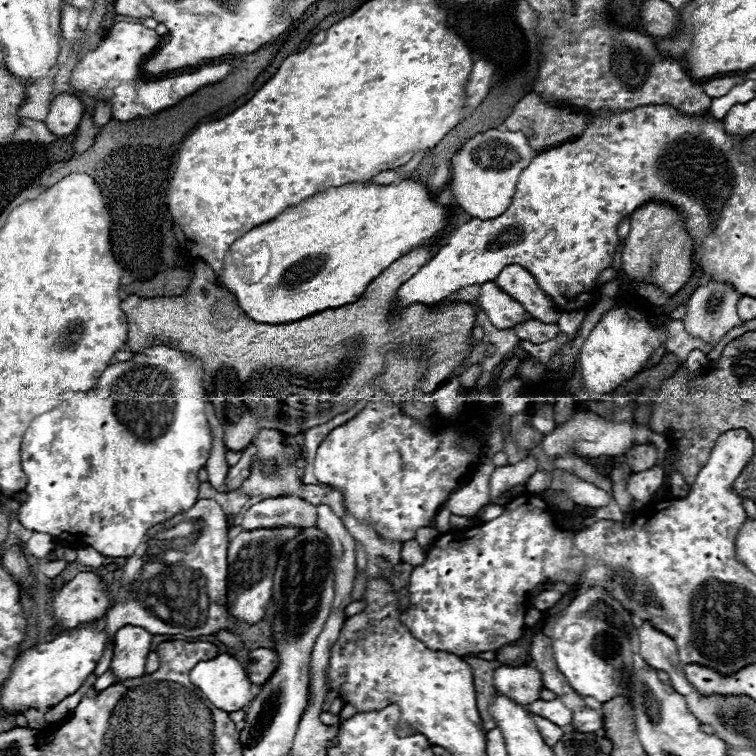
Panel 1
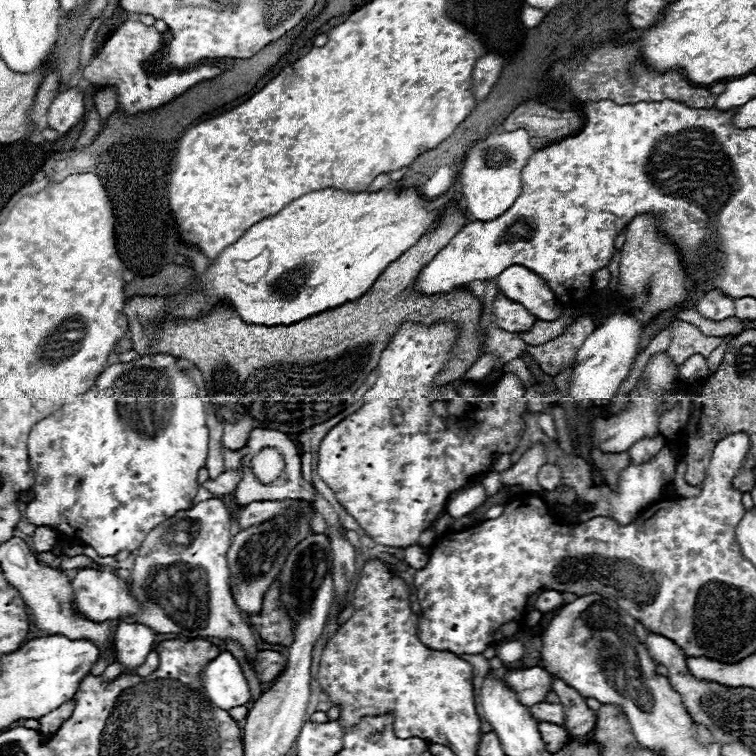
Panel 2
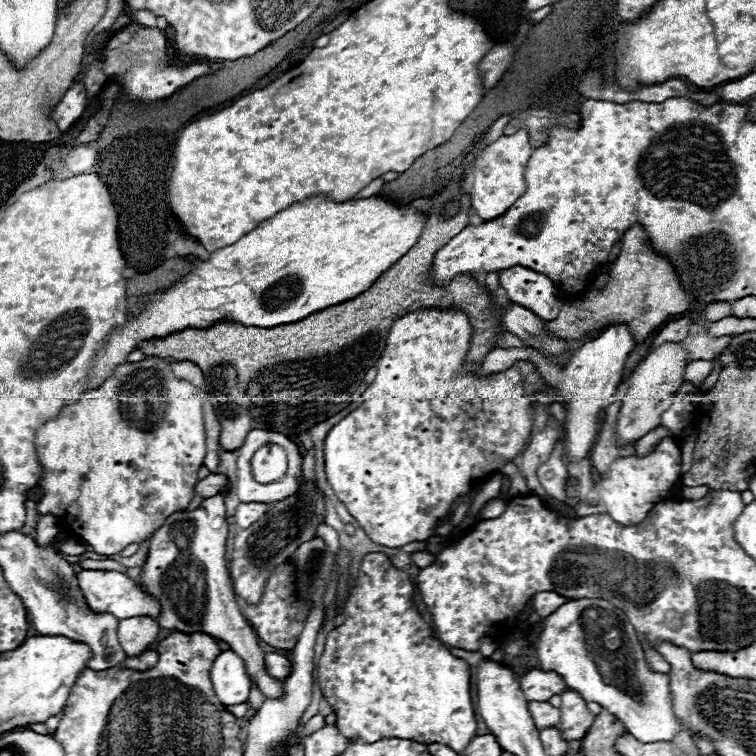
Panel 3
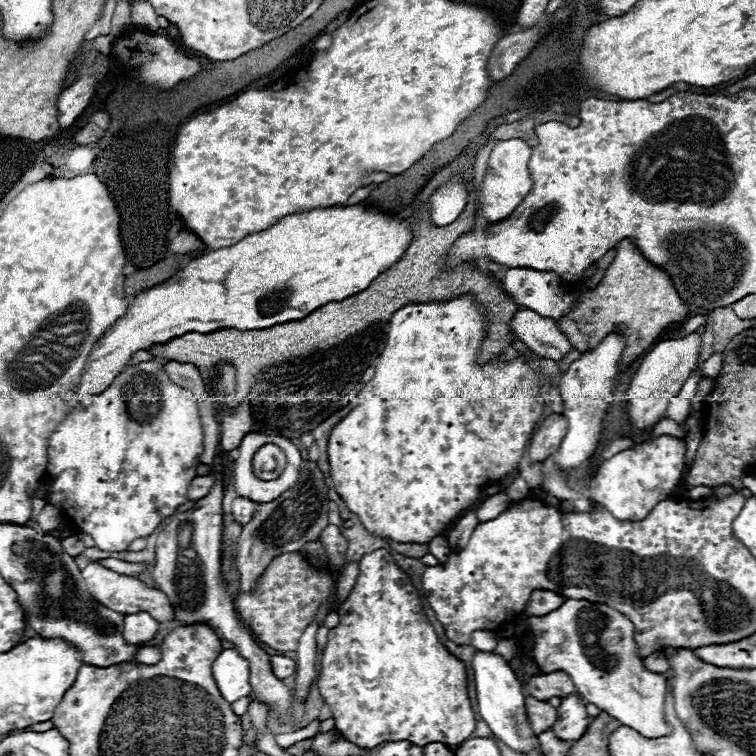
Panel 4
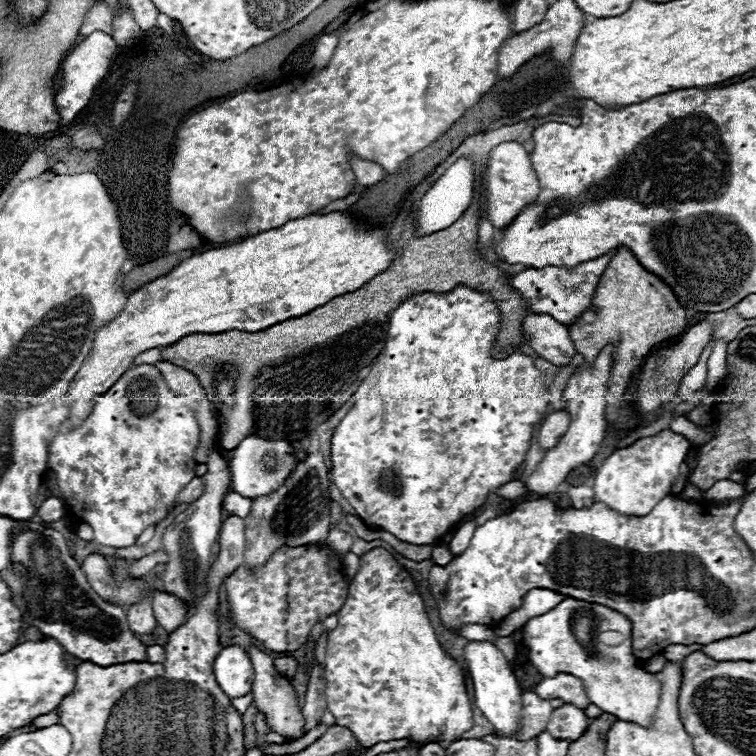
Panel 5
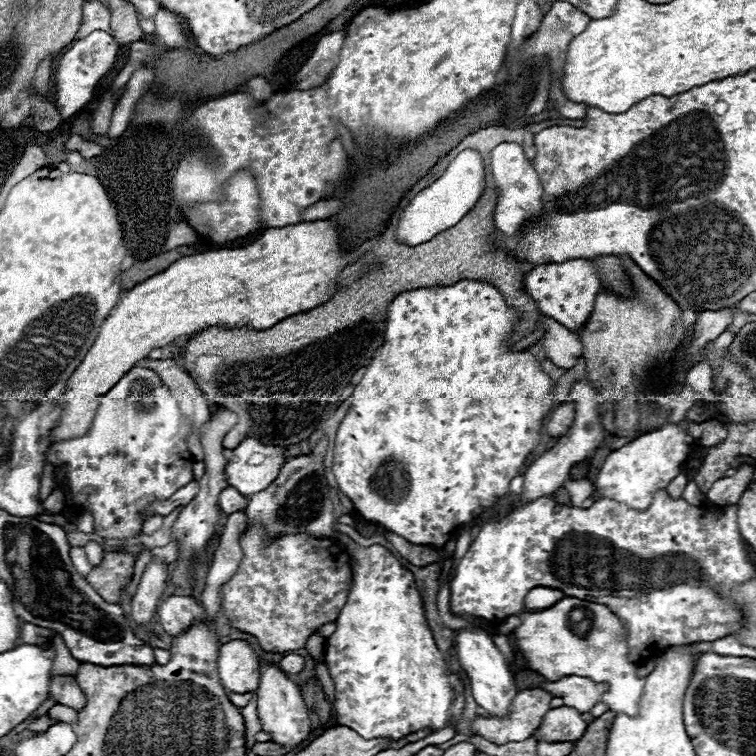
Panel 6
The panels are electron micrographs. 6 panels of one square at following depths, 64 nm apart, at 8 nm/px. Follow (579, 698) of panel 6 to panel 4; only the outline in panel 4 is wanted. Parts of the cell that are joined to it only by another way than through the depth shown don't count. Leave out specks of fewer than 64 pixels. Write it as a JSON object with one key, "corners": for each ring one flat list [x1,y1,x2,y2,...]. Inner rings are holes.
{"corners":[[554,672,554,674,536,674,524,684,524,692,532,698,564,698,568,694,578,694,570,676,564,672]]}

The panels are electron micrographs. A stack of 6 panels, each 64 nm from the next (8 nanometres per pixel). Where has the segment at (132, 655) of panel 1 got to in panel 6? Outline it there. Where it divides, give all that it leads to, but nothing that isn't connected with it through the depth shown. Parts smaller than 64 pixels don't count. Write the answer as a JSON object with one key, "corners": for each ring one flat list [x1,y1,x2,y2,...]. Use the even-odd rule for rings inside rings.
{"corners":[[152,560,142,578,140,578,140,584,138,584,138,590,132,598,132,606,130,606,130,616,132,620,146,628,156,612,156,606,158,606,158,600,162,598,164,594,164,588,166,588,166,578,168,578,168,570,166,570,166,564,160,562,160,560]]}

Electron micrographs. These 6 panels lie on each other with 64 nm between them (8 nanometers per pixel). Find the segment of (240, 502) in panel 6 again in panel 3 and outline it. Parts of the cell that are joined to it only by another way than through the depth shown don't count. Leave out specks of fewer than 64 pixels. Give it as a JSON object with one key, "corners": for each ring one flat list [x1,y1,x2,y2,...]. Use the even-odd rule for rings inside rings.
{"corners":[[242,502,242,504,236,508,234,520,236,520,236,524,238,524,240,528,246,528,246,526,254,524,258,518,262,518,262,514,266,514,266,510,270,510,270,506,272,506,272,504,264,504,264,502,248,502,248,504]]}

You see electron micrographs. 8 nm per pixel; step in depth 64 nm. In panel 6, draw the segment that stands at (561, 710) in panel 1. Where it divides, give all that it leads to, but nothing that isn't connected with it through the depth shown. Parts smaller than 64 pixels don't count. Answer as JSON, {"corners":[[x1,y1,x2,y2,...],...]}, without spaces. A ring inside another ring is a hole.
{"corners":[[522,690,514,698,512,714,504,720,498,718,476,718,472,728,496,744,520,742,538,730,542,718,550,710,552,696,544,690]]}

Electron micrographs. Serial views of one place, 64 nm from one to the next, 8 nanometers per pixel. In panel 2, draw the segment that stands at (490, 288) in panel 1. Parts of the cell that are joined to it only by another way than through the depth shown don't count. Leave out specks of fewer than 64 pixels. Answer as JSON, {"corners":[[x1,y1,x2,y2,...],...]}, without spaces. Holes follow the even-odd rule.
{"corners":[[496,296,492,302,492,314,496,318,498,328,508,332,524,332,528,330,536,318,518,302,512,302,506,296]]}

